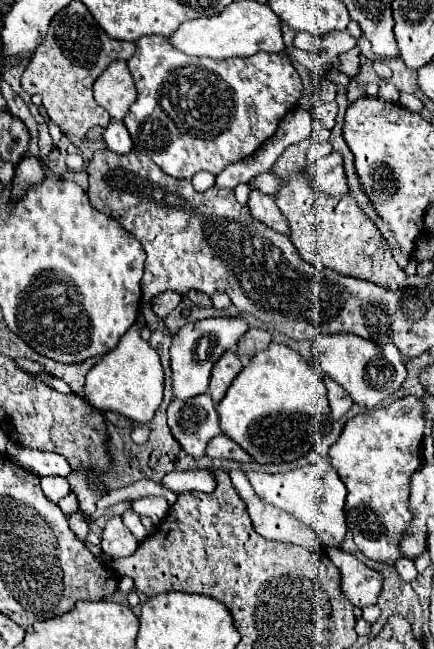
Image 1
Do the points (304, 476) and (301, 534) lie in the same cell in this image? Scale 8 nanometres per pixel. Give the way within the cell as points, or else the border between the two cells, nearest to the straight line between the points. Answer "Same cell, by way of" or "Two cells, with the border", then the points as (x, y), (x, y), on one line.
Two cells, with the border (250, 481), (255, 493), (261, 499), (286, 511), (295, 519), (306, 523), (315, 532), (315, 535), (318, 535), (319, 543), (322, 544), (324, 550)

